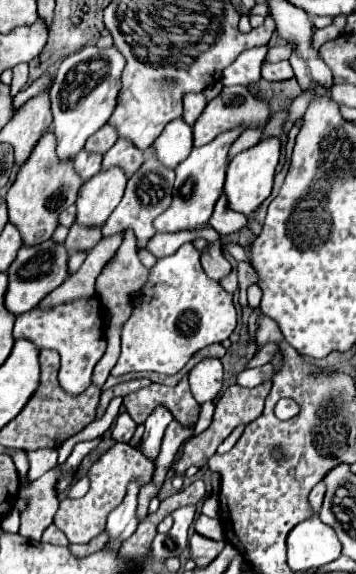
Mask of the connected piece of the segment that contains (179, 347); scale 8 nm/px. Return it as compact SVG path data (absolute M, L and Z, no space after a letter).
M185 243L173 255L157 259L149 269L145 285L151 287L141 295L141 301L135 303L131 317L121 327L121 357L113 375L129 371L175 375L195 351L211 343L221 343L235 331L237 309L233 305L233 295L205 275L199 257L201 253L193 243Z

